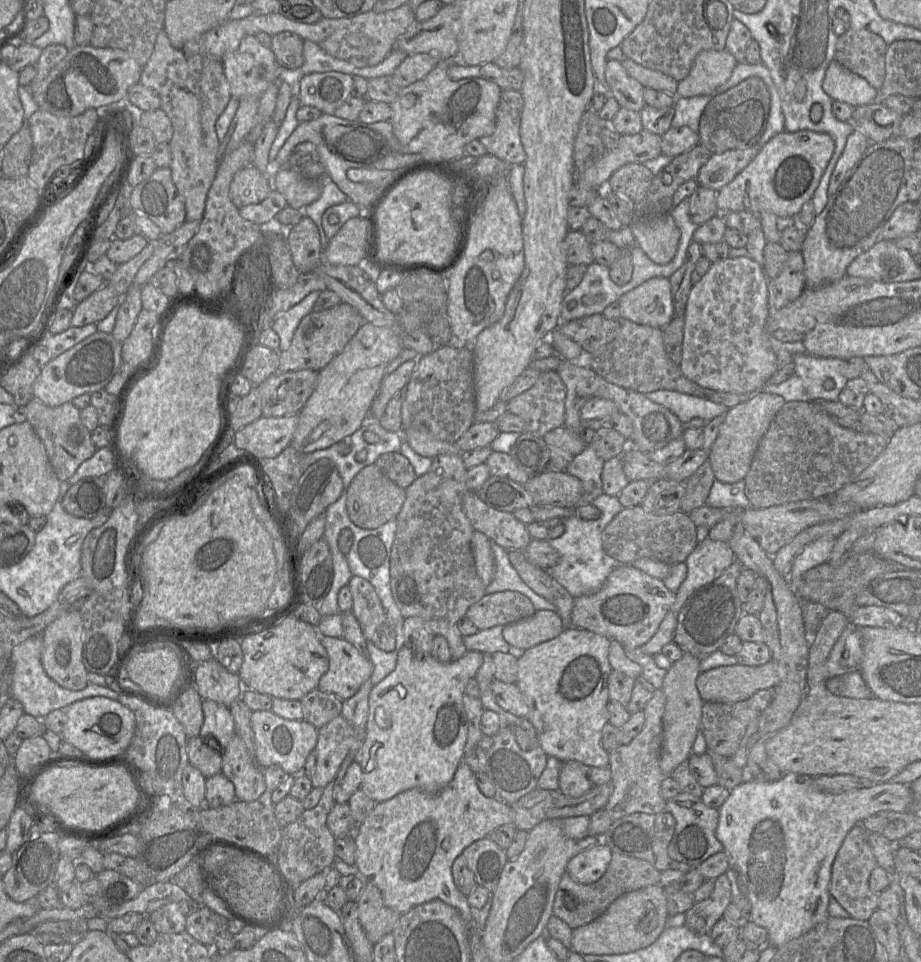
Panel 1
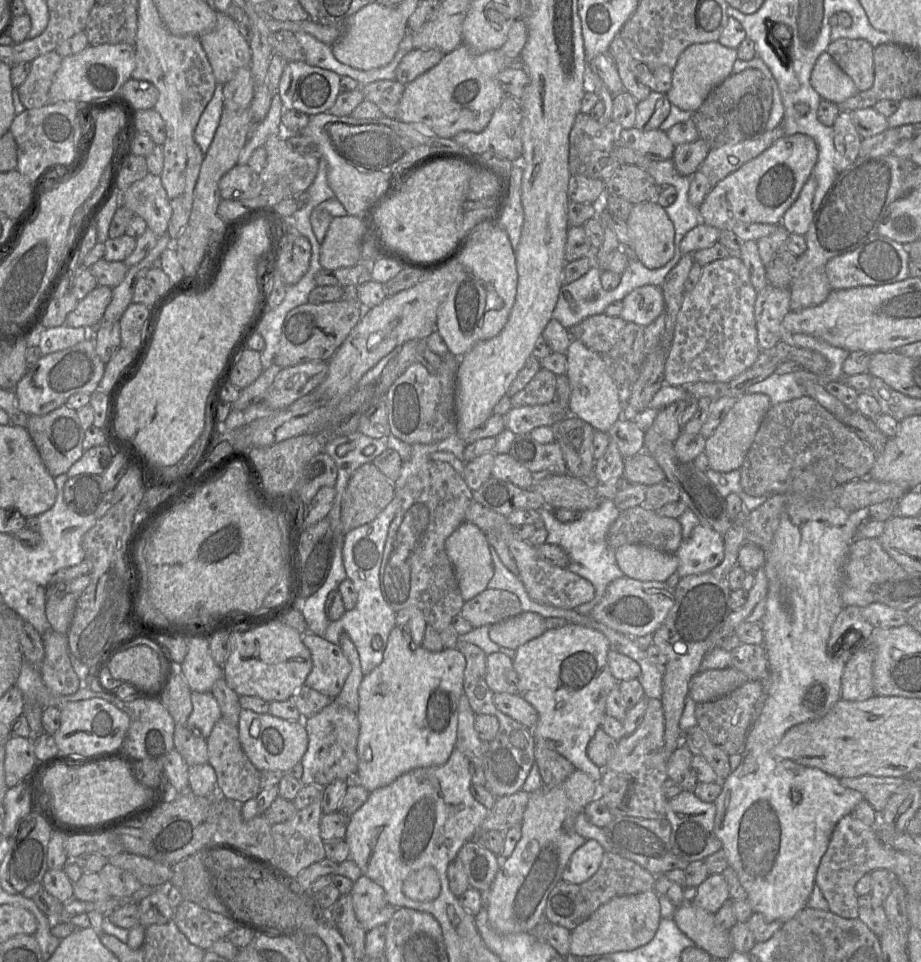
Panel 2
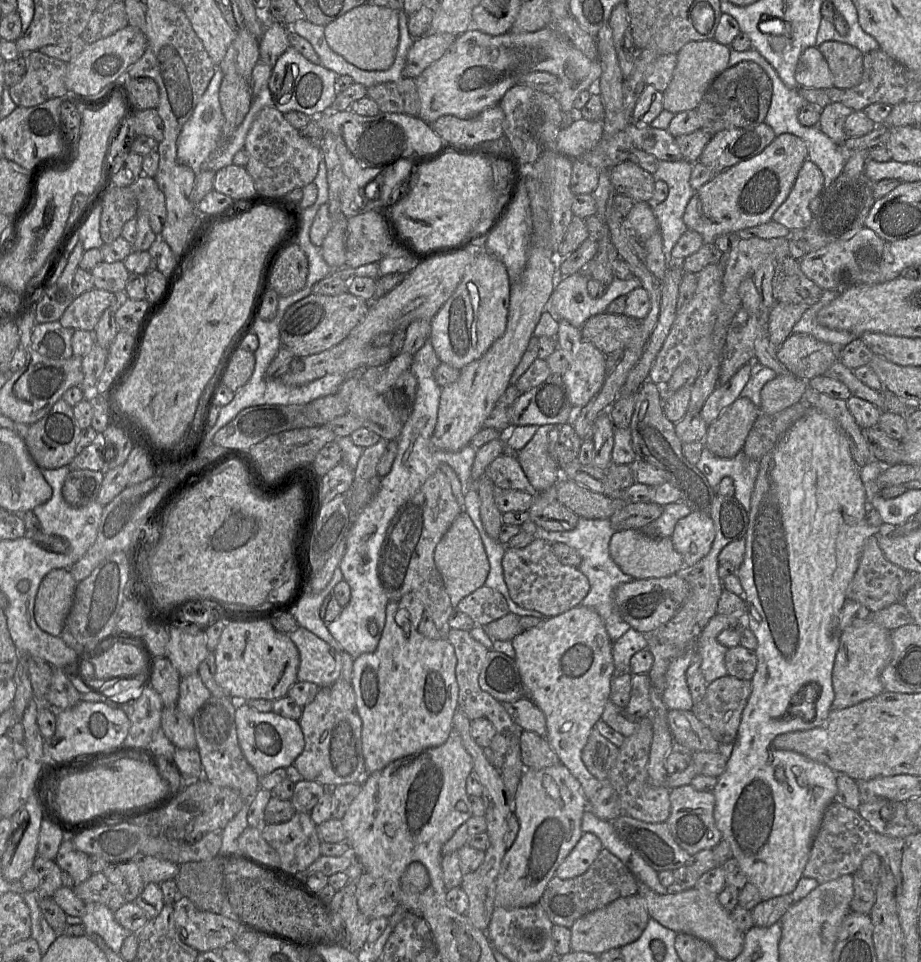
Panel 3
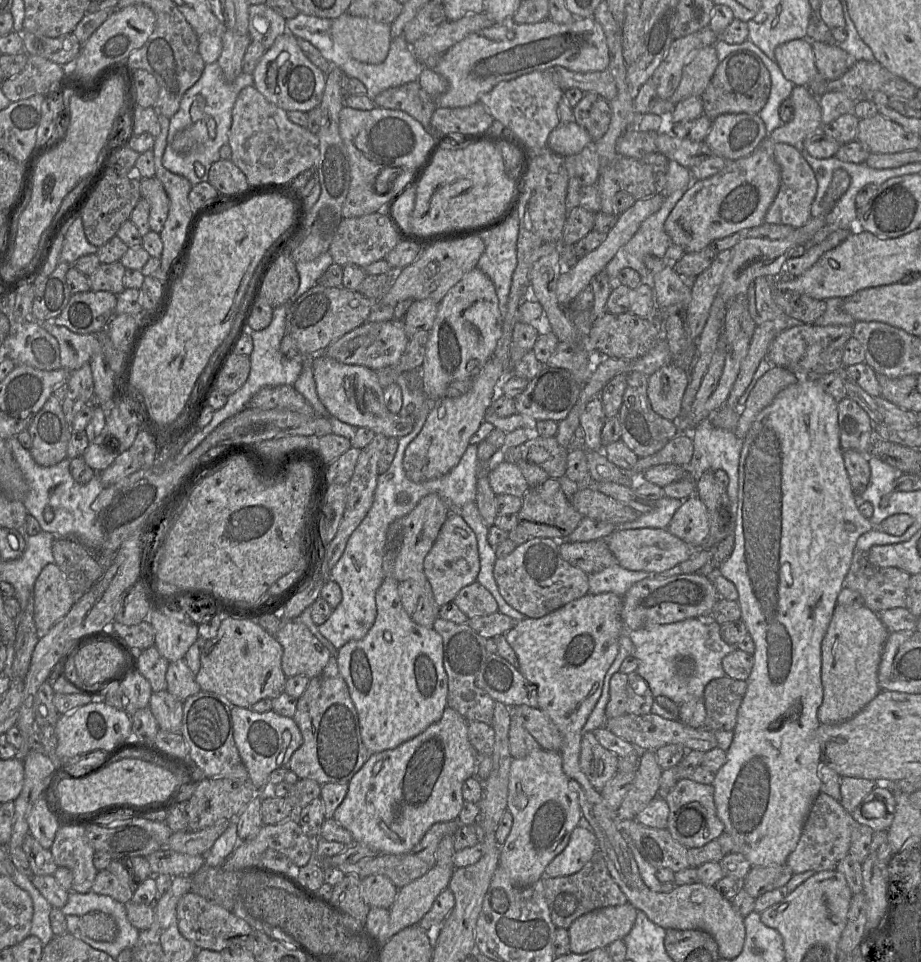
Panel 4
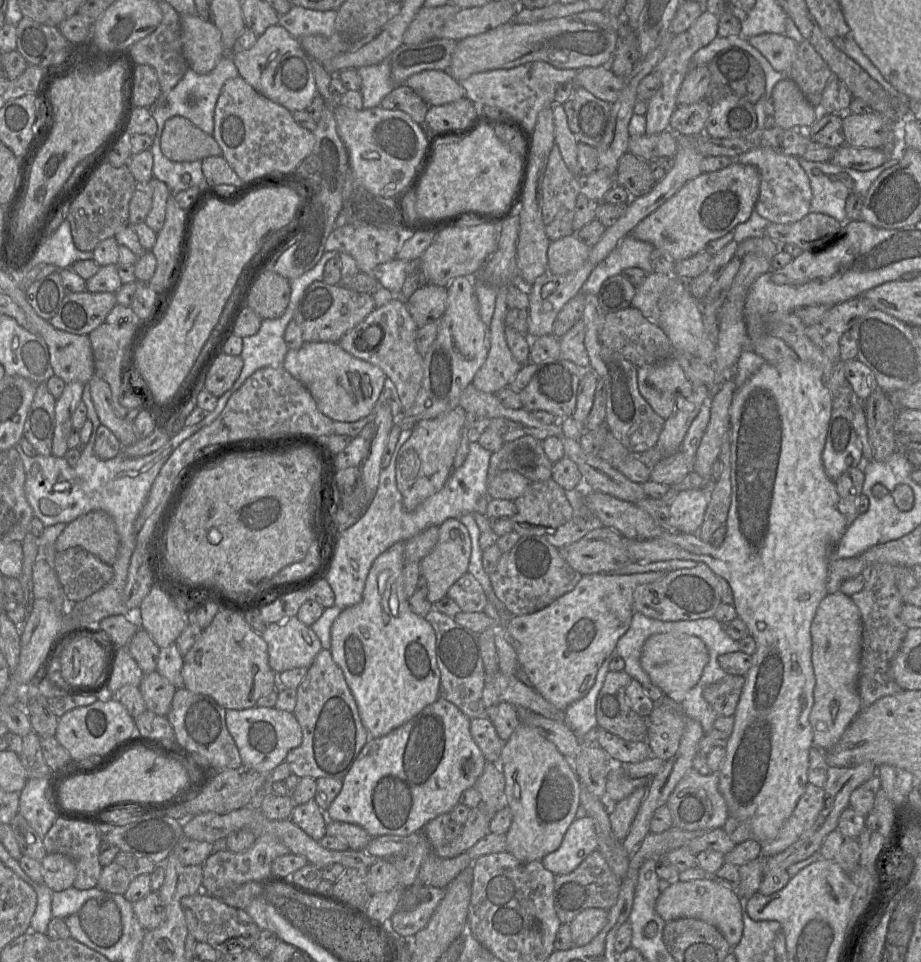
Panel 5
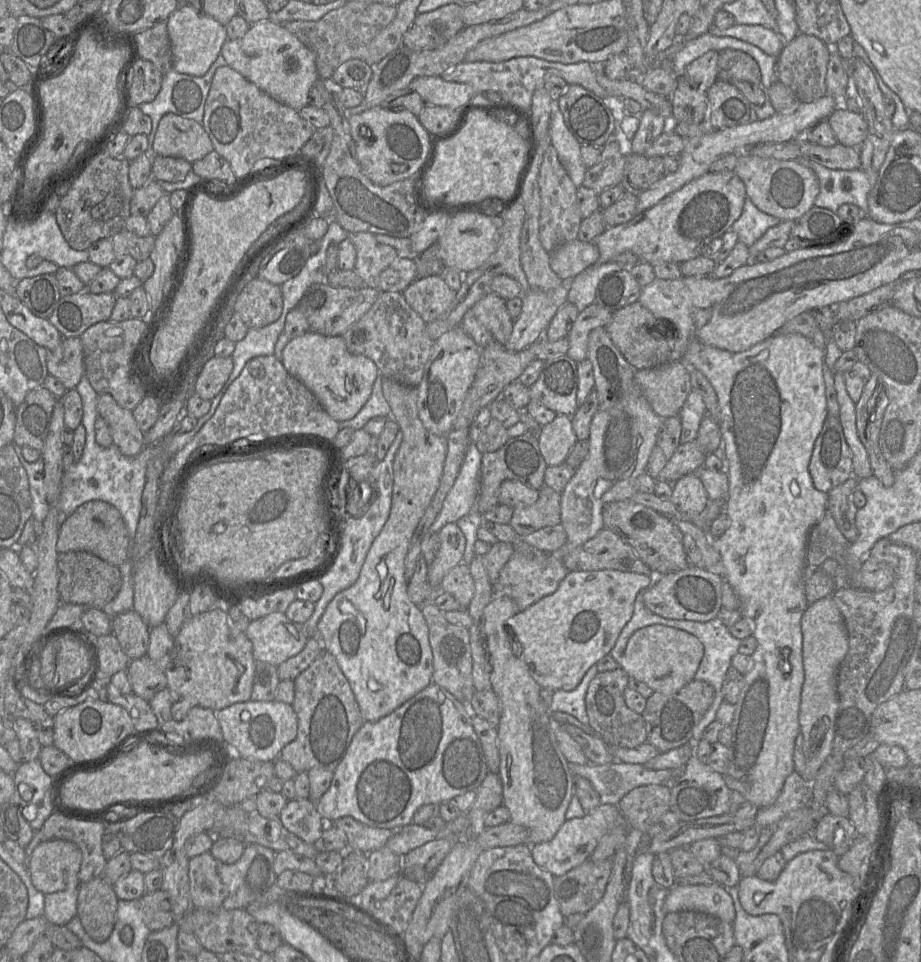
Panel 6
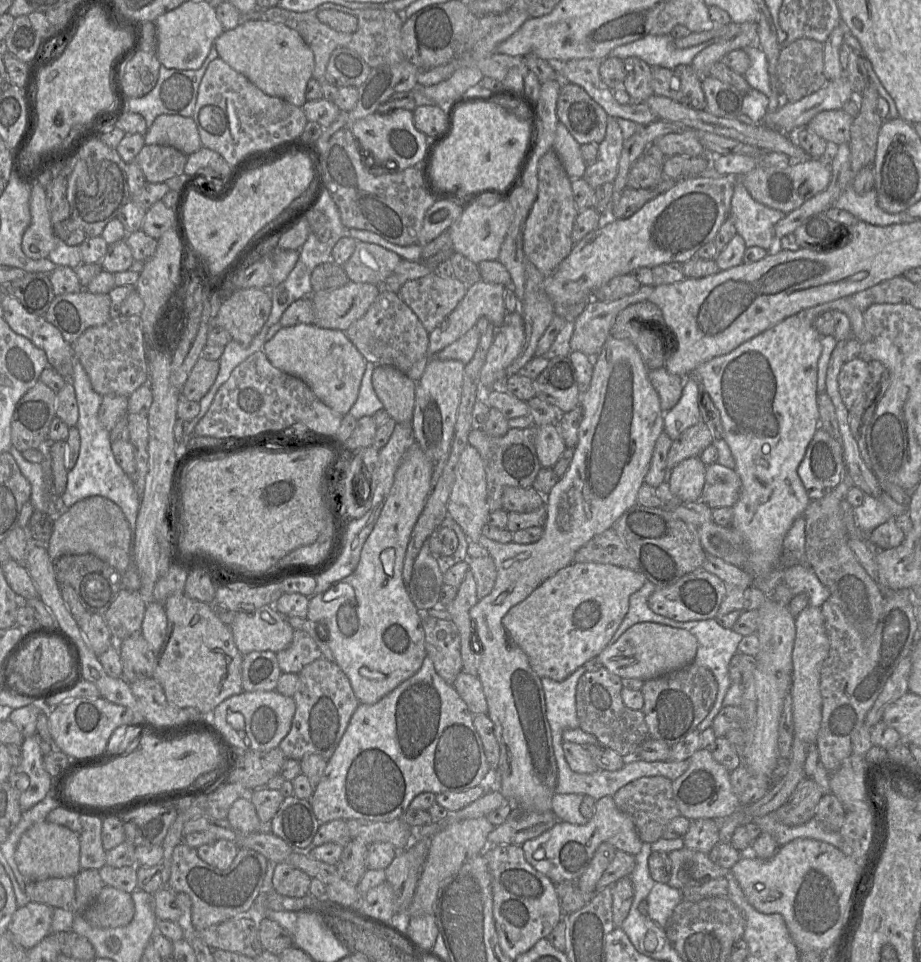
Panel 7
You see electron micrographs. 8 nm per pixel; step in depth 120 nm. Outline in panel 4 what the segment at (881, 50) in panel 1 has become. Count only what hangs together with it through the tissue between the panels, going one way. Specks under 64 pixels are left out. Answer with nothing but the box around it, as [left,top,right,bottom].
[810,41,852,81]

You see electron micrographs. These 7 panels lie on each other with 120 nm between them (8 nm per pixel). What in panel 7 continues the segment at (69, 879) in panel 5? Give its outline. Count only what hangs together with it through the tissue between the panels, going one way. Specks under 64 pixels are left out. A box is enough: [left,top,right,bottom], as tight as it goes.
[14,821,82,882]

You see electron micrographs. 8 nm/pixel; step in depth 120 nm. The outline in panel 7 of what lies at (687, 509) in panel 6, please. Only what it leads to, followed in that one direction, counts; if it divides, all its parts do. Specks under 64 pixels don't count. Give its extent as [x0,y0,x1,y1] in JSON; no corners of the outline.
[668,457,706,503]

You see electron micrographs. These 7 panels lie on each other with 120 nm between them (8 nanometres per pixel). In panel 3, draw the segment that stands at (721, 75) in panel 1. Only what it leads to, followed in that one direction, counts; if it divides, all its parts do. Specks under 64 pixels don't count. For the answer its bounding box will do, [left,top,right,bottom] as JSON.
[663,39,730,114]

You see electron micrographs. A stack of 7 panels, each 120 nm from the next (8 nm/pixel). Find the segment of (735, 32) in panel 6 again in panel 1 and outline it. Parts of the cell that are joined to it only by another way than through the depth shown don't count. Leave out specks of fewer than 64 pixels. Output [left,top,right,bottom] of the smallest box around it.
[822,59,878,107]

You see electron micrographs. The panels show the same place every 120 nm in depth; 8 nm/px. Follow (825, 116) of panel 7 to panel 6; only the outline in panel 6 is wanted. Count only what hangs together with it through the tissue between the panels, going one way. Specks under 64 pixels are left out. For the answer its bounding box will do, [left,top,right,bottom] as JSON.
[827,104,868,147]

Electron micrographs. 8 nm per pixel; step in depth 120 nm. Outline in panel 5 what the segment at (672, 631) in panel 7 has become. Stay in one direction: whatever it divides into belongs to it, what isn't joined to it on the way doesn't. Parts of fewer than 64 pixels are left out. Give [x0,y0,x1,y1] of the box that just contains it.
[640,633,708,703]

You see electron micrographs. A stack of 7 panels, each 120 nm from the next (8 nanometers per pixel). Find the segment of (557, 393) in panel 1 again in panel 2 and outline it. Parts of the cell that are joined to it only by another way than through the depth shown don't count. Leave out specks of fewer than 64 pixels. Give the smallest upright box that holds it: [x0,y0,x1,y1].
[511,368,557,408]

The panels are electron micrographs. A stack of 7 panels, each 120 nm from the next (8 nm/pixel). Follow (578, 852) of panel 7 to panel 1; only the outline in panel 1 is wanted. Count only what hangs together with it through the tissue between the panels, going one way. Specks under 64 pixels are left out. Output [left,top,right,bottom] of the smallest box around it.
[565,842,611,884]

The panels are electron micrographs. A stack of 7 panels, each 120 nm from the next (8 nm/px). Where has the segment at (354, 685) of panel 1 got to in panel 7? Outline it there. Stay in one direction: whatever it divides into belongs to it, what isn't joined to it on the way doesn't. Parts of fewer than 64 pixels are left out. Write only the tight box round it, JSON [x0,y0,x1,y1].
[229,605,294,656]

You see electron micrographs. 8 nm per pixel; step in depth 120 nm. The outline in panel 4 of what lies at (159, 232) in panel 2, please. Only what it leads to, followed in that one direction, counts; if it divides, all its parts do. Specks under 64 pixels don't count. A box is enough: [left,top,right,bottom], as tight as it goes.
[140,176,169,233]

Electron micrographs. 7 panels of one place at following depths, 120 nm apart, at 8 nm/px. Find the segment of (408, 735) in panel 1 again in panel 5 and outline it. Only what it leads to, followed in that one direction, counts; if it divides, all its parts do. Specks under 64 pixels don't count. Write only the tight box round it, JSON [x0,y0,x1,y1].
[330,542,440,738]

